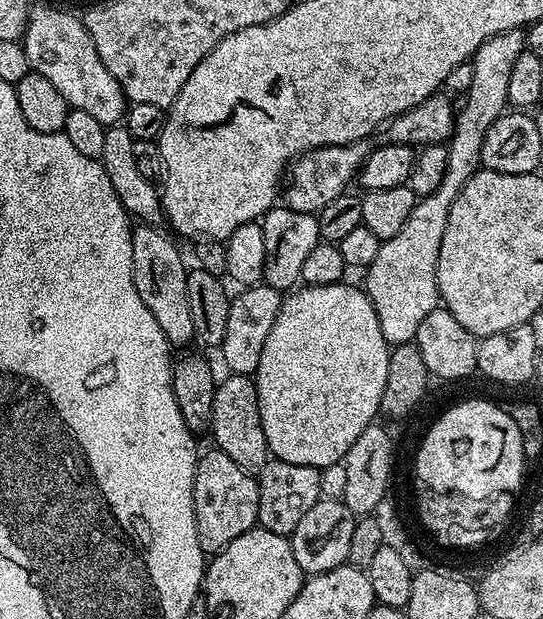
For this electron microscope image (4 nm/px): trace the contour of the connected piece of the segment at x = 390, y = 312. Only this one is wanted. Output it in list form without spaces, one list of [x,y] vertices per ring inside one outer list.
[[[522,31],[502,32],[496,36],[490,36],[483,45],[471,57],[469,63],[473,66],[473,86],[465,94],[467,100],[458,105],[455,113],[455,130],[451,133],[450,140],[446,141],[449,162],[445,166],[445,175],[441,177],[441,186],[433,190],[433,194],[421,196],[416,199],[409,218],[405,218],[405,226],[393,234],[393,238],[382,241],[377,250],[377,258],[365,269],[367,276],[361,281],[362,287],[367,293],[369,302],[377,314],[377,322],[381,322],[381,334],[387,339],[388,345],[410,344],[417,334],[417,326],[425,322],[425,318],[434,308],[440,307],[439,287],[437,286],[437,258],[441,250],[441,238],[445,238],[445,222],[449,222],[449,210],[461,194],[465,182],[474,172],[481,168],[481,146],[485,142],[485,134],[489,126],[497,117],[508,111],[509,105],[509,74],[513,71],[513,62],[525,50],[525,36]]]

